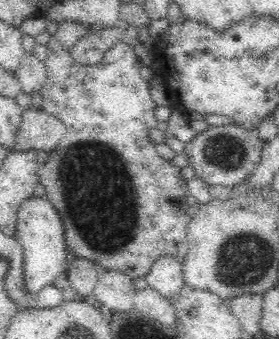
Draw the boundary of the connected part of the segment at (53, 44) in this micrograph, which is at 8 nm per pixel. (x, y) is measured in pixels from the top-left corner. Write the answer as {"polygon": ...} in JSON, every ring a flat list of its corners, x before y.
{"polygon":[[65,21,65,23,59,23,59,29,51,35,50,40,46,44,48,50,47,58,44,60,44,65,46,66,46,82,40,87,42,108,45,112,57,117,66,126,66,133,57,144,57,147,53,151,50,151,49,158,46,162,40,165,38,182,45,188,46,195,53,202,53,206,55,206,55,210,57,210,59,218,63,222,67,251,73,252,77,258,85,258,95,262,101,271,117,270,127,274,134,280,135,278,147,275,151,267,153,267,153,263,160,257,173,256,183,261,189,249,186,239,186,229,189,221,197,213,200,203,191,196,187,188,187,180,181,174,181,168,177,168,170,160,159,156,157,150,155,150,156,143,149,136,158,124,154,114,156,105,149,92,152,86,141,76,140,69,143,64,140,58,135,55,134,47,128,45,128,43,124,43,121,39,115,47,111,47,105,53,105,57,97,65,82,65,72,59,69,54,69,49,81,39,81,35,87,35,91,30,95,31,96,27,90,27,83,23,68,23]]}

